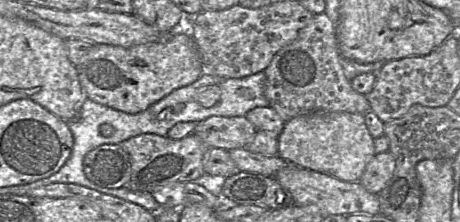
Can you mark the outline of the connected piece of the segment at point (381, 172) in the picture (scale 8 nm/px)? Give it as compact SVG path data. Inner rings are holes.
M389 151L376 154L366 165L359 183L368 192L378 195L392 178L395 165L395 159Z

